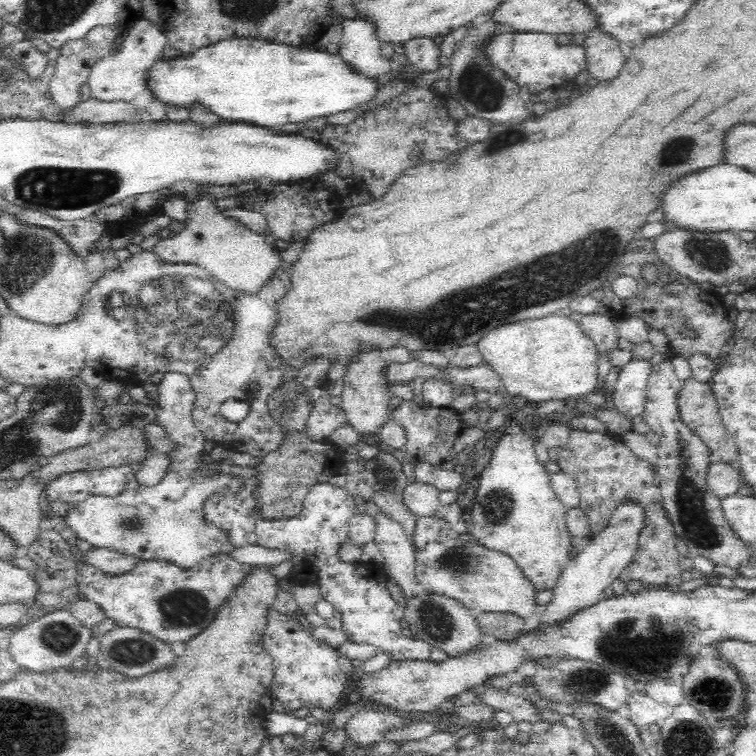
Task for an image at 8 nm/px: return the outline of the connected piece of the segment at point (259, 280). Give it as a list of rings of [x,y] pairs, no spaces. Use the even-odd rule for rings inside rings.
[[[206,192],[200,194],[198,200],[186,204],[184,230],[160,239],[153,252],[165,263],[198,265],[229,289],[246,294],[256,294],[277,270],[283,269],[278,256],[280,250],[267,244],[262,234],[246,228],[236,218],[223,216],[216,206],[216,198]]]

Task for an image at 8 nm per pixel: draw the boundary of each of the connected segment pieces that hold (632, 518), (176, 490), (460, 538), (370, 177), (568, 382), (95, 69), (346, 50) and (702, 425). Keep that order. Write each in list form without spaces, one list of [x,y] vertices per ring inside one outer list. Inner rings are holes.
[[[636,499],[621,501],[617,508],[612,510],[608,524],[592,536],[591,541],[566,563],[553,588],[553,598],[538,620],[539,624],[562,622],[564,618],[570,618],[570,614],[574,614],[576,610],[584,606],[592,606],[603,598],[606,588],[610,588],[613,580],[619,578],[622,570],[628,566],[629,562],[632,562],[644,523],[644,507]]]
[[[181,373],[166,374],[162,382],[157,385],[160,398],[158,410],[154,412],[155,420],[163,429],[164,434],[172,441],[172,450],[166,452],[170,459],[170,466],[166,474],[160,478],[155,486],[143,486],[136,490],[125,490],[118,495],[93,495],[83,502],[70,505],[68,512],[64,514],[64,524],[74,531],[74,536],[80,540],[86,540],[92,548],[105,548],[116,552],[124,552],[139,556],[144,561],[161,560],[176,563],[178,566],[190,568],[204,558],[214,554],[231,553],[235,546],[229,541],[229,536],[218,526],[214,526],[211,520],[205,518],[204,502],[211,498],[212,494],[238,491],[241,488],[240,477],[226,472],[209,472],[209,464],[202,462],[202,454],[208,451],[210,443],[194,425],[192,419],[193,404],[196,399],[196,391],[192,389],[190,379]]]
[[[457,502],[448,509],[441,508],[430,516],[416,518],[412,534],[416,581],[427,592],[455,598],[474,613],[511,612],[524,619],[532,615],[538,605],[534,585],[507,554],[476,542],[467,526]]]
[[[410,88],[403,94],[392,99],[389,104],[376,106],[358,115],[354,121],[346,125],[327,124],[320,133],[318,142],[332,150],[337,159],[335,173],[346,181],[352,188],[366,188],[374,199],[384,196],[390,184],[400,178],[405,170],[412,169],[427,161],[442,160],[451,152],[459,150],[464,145],[457,133],[456,121],[448,116],[445,108],[446,97],[434,93],[430,88]]]
[[[552,313],[506,324],[477,342],[483,361],[501,379],[510,397],[526,398],[532,405],[573,401],[595,392],[600,352],[595,342],[570,317]]]
[[[140,19],[130,24],[124,34],[123,45],[119,50],[104,56],[96,64],[92,64],[86,87],[90,88],[90,96],[102,102],[134,100],[138,94],[146,90],[146,70],[163,58],[163,47],[167,38],[159,25],[154,25],[146,19]]]
[[[344,19],[341,25],[343,33],[340,40],[338,55],[340,59],[358,75],[376,79],[378,74],[384,74],[391,70],[392,64],[380,54],[380,41],[376,39],[374,24],[364,20]]]
[[[693,376],[682,382],[682,389],[678,396],[678,410],[680,410],[682,423],[688,426],[709,448],[709,459],[712,463],[723,462],[737,465],[739,452],[735,440],[726,431],[715,395],[707,383],[699,382]]]

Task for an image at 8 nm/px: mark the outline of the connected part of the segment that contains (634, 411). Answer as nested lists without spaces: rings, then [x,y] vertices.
[[[634,358],[628,362],[617,377],[613,389],[613,409],[621,416],[632,420],[641,417],[644,412],[647,394],[647,383],[651,374],[651,364],[647,360]]]

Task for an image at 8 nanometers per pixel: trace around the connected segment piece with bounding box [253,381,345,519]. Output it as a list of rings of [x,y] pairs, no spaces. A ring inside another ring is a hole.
[[[292,381],[282,384],[267,399],[272,419],[284,428],[286,436],[278,450],[268,452],[262,457],[260,464],[254,465],[255,510],[262,519],[285,519],[299,515],[312,486],[328,483],[328,480],[336,476],[345,464],[343,450],[334,443],[325,440],[316,442],[304,434],[312,404],[314,404],[313,394],[302,384]],[[287,399],[296,403],[292,412],[287,412],[282,405]]]

